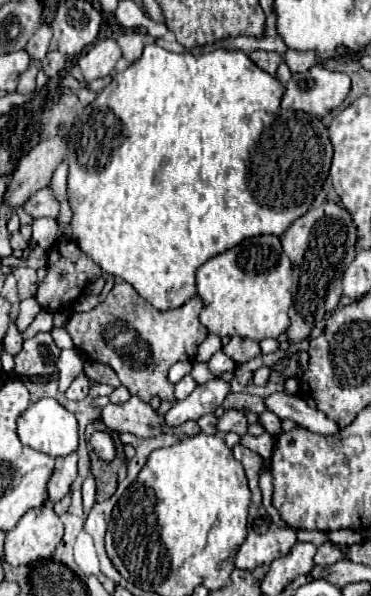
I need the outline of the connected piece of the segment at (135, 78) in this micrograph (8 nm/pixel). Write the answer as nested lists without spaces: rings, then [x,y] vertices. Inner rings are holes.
[[[157,44],[145,46],[143,56],[139,62],[131,64],[127,70],[113,76],[113,82],[99,92],[99,96],[83,108],[81,118],[75,120],[73,128],[69,130],[69,204],[73,210],[71,220],[71,238],[79,244],[79,248],[101,266],[103,272],[113,274],[117,278],[123,278],[129,282],[147,302],[151,302],[157,310],[173,310],[183,306],[189,298],[197,294],[195,286],[195,272],[199,266],[203,266],[209,258],[235,248],[245,238],[253,236],[281,236],[293,220],[303,216],[317,194],[323,188],[323,182],[331,168],[333,158],[333,146],[329,142],[329,132],[323,126],[321,118],[315,118],[305,112],[285,112],[281,108],[281,96],[285,88],[283,84],[255,66],[247,54],[237,50],[215,50],[207,54],[175,54],[169,50],[159,48]],[[263,134],[263,152],[257,152],[259,138]]]

